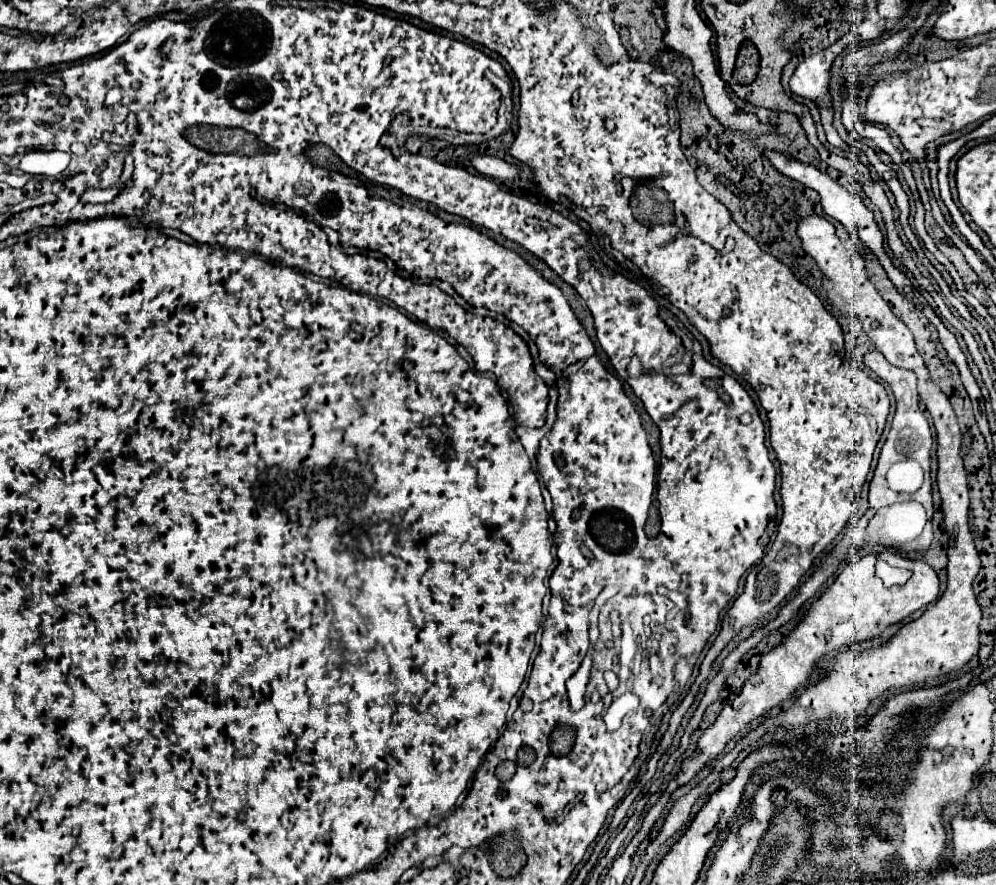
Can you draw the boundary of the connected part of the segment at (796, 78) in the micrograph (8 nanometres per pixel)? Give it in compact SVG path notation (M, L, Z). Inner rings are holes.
M848 33L844 37L840 37L834 45L800 61L790 79L792 93L812 99L818 105L820 115L822 115L822 127L826 131L826 139L830 145L840 147L840 149L844 149L844 141L832 127L834 113L832 113L832 103L830 103L830 95L828 95L828 81L830 81L828 71L832 67L832 61L844 47L848 47Z

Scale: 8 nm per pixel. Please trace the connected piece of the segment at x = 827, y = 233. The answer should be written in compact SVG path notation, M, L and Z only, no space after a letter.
M820 215L798 219L798 237L804 251L818 263L818 269L820 263L834 263L834 247L844 247L834 233L834 225Z

